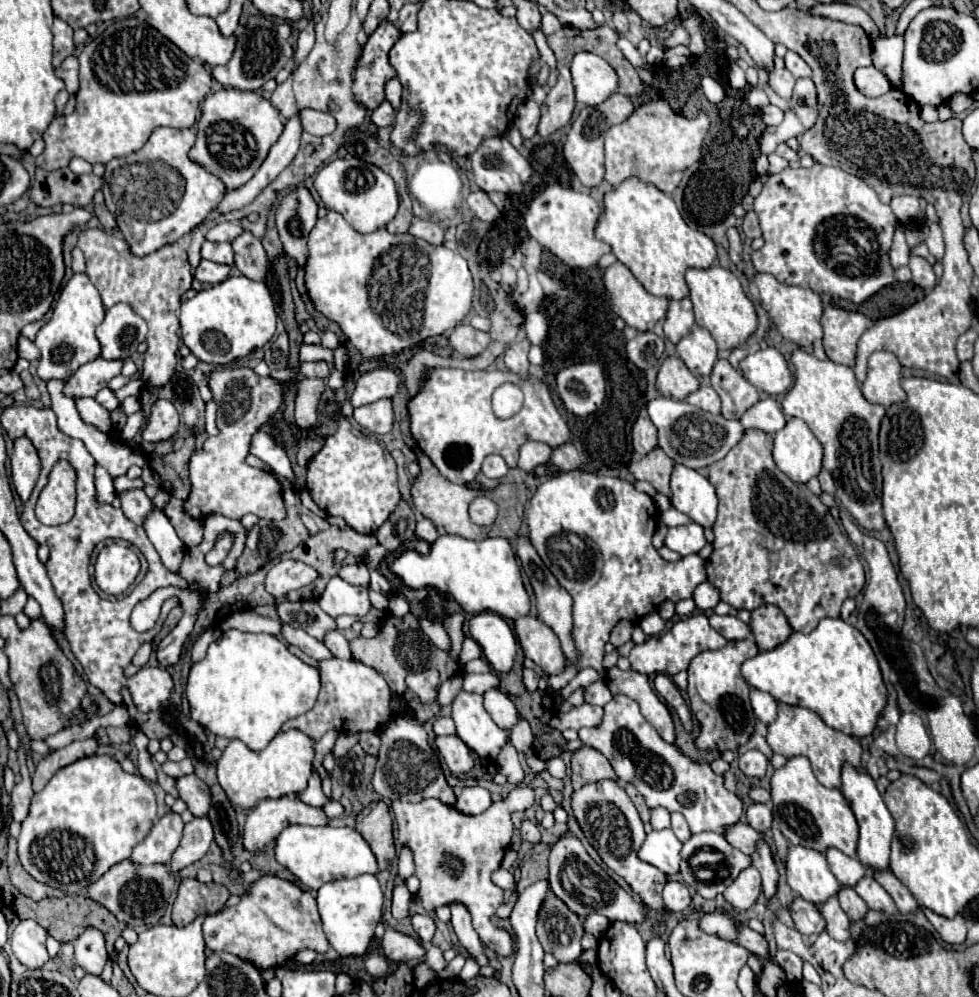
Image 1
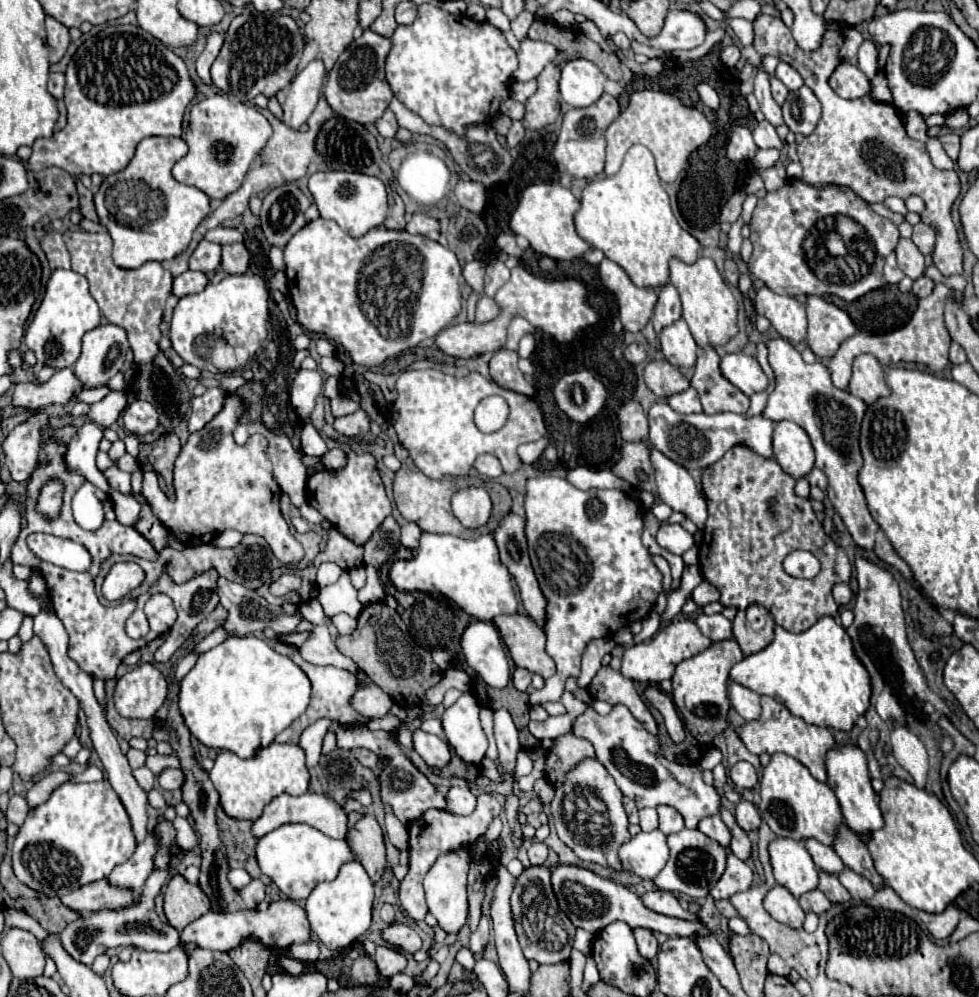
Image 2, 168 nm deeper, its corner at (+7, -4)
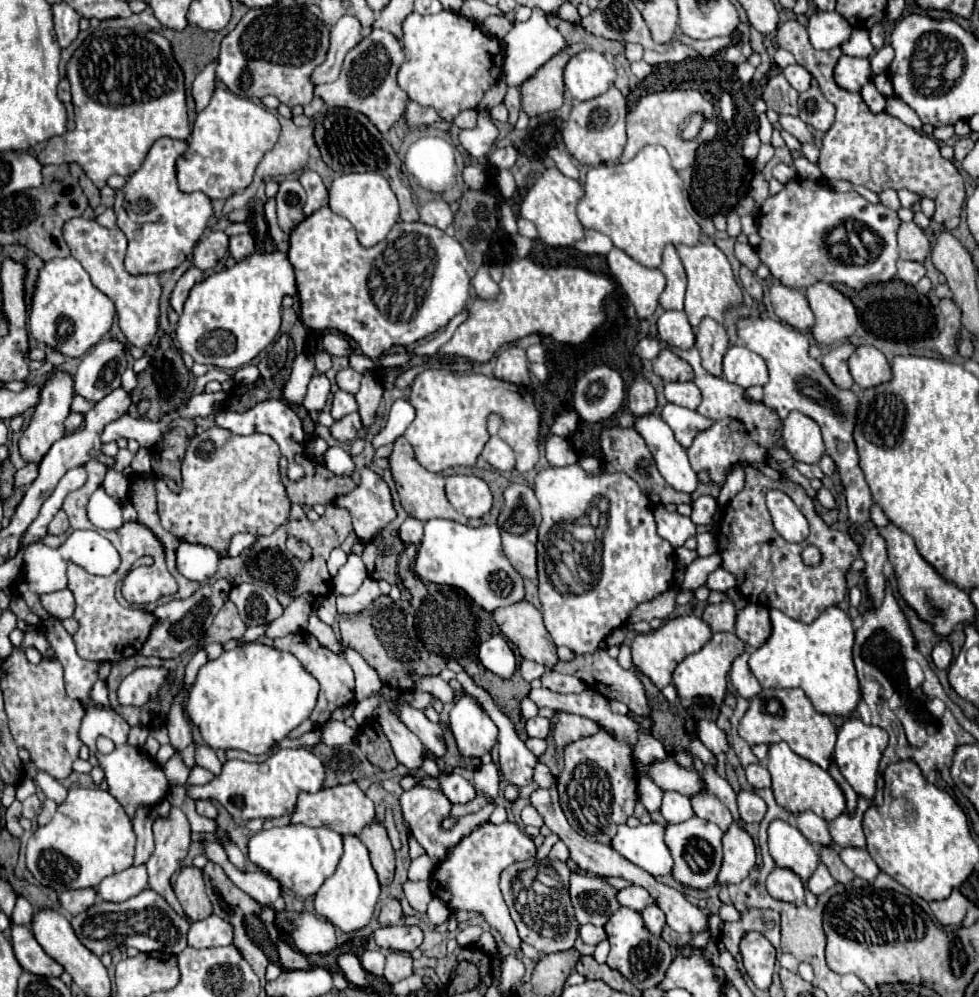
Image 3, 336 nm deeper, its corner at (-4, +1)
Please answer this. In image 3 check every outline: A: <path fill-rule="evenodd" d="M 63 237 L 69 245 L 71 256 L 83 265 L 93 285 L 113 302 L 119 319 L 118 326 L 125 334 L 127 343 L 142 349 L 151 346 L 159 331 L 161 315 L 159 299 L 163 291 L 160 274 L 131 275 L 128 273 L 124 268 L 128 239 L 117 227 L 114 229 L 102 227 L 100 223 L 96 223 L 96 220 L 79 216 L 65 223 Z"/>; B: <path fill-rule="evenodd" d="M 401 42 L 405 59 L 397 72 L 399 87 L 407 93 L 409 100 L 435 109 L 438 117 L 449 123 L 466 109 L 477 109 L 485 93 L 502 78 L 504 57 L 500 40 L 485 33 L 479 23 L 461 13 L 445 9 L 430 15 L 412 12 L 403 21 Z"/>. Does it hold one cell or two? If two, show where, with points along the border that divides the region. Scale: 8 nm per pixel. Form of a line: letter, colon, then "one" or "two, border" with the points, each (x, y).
A: one
B: one

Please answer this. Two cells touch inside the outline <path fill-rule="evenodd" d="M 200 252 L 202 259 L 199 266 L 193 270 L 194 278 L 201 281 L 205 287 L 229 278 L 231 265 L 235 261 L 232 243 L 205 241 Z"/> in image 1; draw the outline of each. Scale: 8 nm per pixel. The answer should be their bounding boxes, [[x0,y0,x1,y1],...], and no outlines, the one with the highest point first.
[[201,241,235,266],[193,259,231,287]]

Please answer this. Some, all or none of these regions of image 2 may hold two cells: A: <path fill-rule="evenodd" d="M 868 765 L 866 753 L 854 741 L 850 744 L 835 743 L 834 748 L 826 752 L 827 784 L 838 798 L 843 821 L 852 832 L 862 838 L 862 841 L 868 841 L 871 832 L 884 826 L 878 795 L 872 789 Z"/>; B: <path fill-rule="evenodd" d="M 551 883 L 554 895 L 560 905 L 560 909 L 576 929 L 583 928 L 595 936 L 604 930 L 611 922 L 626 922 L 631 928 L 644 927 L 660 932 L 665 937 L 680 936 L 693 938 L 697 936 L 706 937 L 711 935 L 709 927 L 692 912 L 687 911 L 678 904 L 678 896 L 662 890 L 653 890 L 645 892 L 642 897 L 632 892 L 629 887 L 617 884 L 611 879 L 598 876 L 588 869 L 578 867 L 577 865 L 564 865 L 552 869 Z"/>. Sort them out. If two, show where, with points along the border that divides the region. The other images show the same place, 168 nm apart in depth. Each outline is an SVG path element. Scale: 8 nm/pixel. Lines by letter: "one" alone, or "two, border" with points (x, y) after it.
A: one
B: two, border (641, 898), (641, 901), (649, 909), (657, 913), (701, 922)

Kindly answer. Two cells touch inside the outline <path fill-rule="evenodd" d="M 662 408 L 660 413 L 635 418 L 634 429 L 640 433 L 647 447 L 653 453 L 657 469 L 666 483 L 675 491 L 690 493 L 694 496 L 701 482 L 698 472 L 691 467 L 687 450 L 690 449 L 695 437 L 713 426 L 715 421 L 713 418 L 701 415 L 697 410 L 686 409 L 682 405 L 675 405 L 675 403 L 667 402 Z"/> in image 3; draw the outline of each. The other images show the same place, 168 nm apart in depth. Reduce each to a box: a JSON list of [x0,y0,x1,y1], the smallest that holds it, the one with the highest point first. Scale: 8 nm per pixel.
[[660,402,715,450],[634,413,701,496]]

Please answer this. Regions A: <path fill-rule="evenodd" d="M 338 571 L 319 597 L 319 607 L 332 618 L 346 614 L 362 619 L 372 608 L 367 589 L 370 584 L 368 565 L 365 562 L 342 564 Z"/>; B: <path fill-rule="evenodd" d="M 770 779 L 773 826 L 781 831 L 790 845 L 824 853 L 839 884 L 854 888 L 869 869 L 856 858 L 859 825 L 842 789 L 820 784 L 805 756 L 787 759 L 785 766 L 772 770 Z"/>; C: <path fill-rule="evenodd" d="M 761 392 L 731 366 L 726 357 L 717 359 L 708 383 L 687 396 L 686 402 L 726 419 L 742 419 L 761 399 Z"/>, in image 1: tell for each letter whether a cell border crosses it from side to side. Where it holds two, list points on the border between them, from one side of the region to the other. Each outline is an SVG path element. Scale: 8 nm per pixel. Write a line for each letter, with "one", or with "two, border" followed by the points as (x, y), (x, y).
A: two, border (338, 576), (352, 585), (366, 587)
B: two, border (824, 853), (830, 847), (837, 847), (849, 856), (855, 857)
C: two, border (708, 382), (720, 399), (721, 414)

